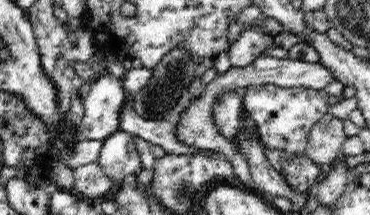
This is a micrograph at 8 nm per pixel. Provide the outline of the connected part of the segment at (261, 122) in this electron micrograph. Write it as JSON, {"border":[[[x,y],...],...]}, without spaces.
{"border":[[[250,85],[243,95],[243,106],[252,121],[263,149],[284,151],[299,157],[307,147],[312,127],[329,113],[329,105],[321,91],[305,86],[282,88],[274,85]]]}

